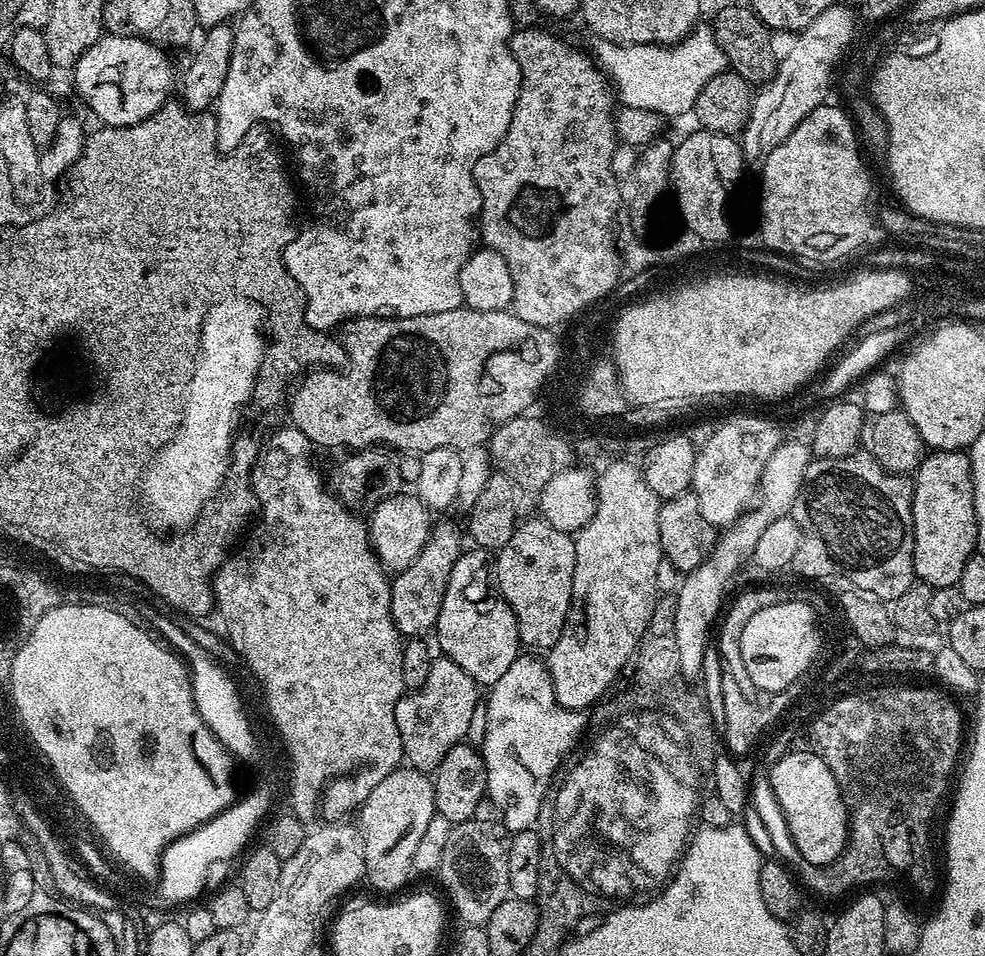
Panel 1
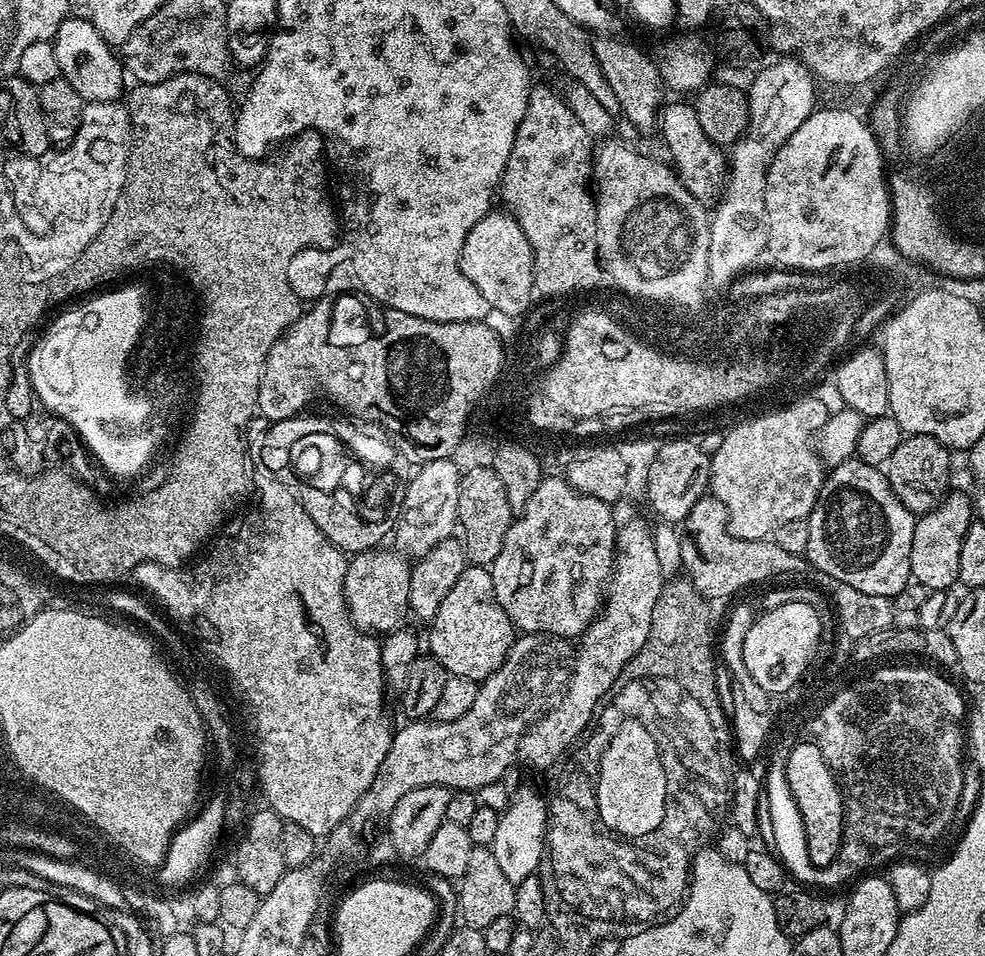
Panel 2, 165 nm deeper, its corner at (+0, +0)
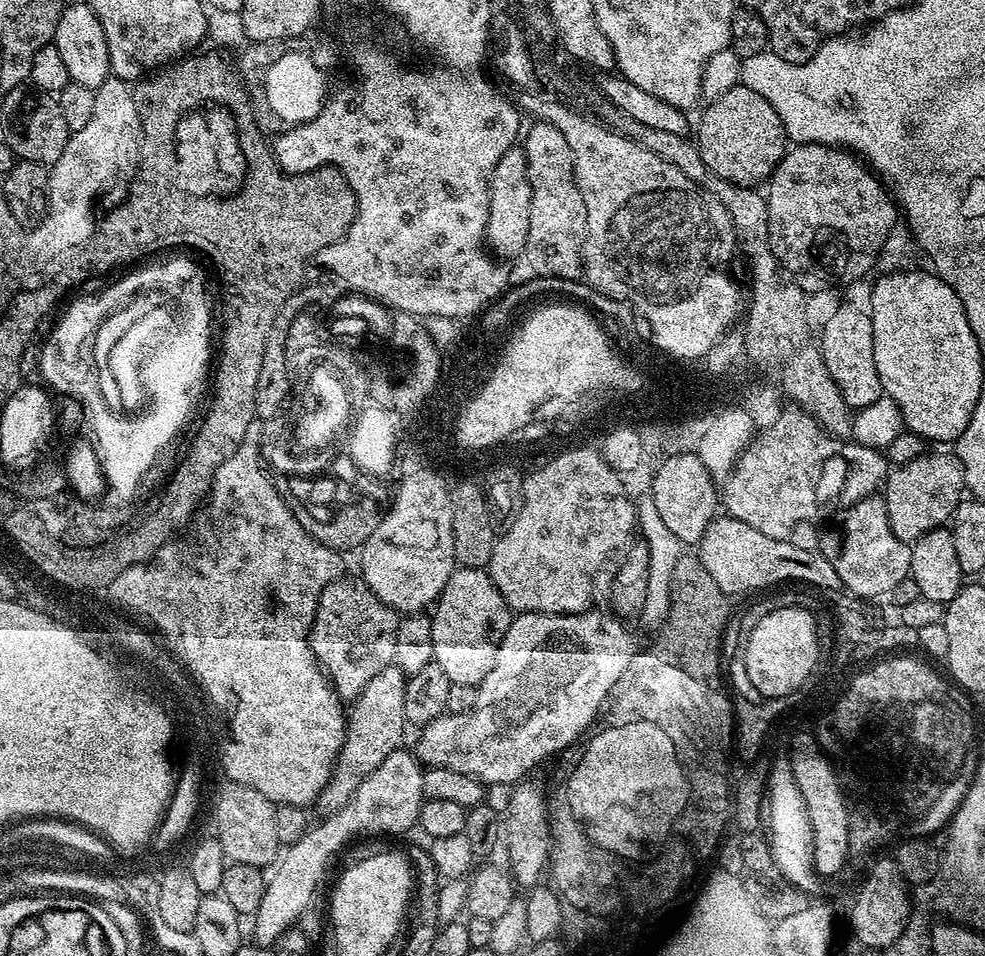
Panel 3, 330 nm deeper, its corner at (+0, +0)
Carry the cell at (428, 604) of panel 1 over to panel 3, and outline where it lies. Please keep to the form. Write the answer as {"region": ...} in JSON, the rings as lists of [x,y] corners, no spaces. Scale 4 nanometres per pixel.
{"region":[[[397,666],[383,668],[374,678],[366,682],[359,696],[351,701],[350,711],[346,716],[344,730],[344,745],[336,755],[336,764],[332,768],[326,786],[320,791],[319,807],[324,807],[325,813],[339,810],[350,802],[352,795],[363,780],[380,763],[385,762],[392,751],[399,749],[405,742],[404,728],[406,729],[406,675]]]}

